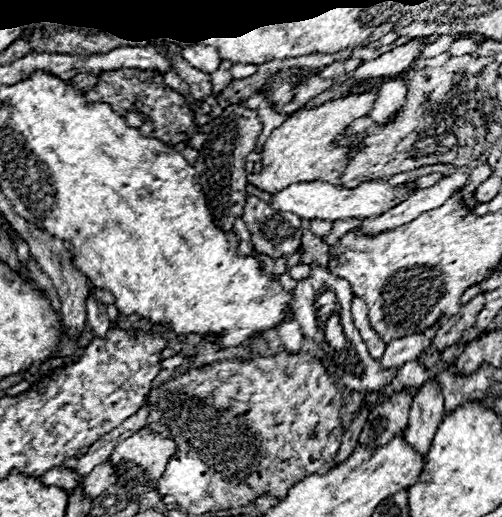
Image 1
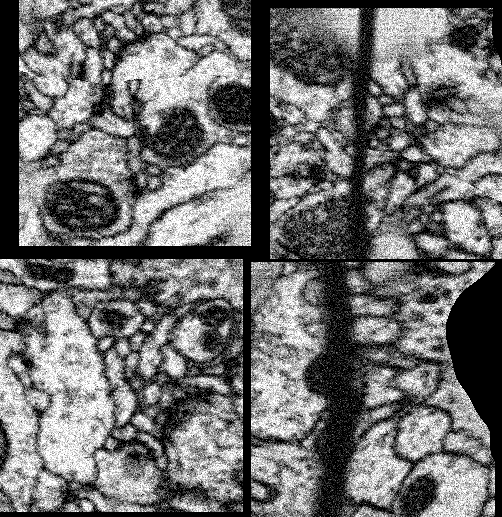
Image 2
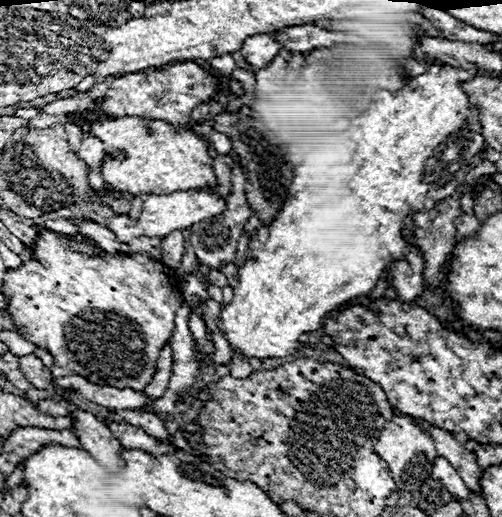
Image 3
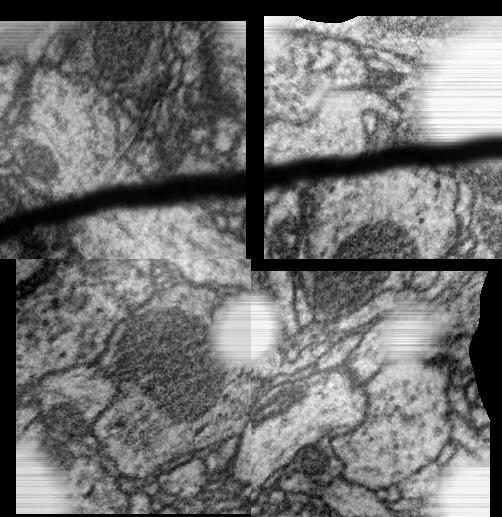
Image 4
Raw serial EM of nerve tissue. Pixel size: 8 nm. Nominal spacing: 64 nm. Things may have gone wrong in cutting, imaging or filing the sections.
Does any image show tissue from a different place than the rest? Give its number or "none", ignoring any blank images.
2

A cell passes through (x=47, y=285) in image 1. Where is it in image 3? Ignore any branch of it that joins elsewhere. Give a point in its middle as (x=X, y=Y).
(x=467, y=224)

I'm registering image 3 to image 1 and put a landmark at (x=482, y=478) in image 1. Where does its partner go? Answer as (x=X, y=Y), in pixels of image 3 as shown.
(x=67, y=508)

